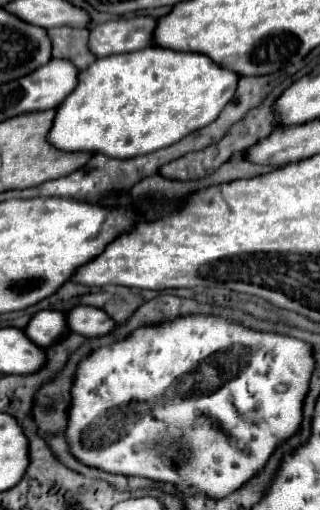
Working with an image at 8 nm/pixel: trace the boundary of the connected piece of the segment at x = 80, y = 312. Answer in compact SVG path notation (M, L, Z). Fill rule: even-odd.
M78 305L66 313L66 327L84 337L100 337L112 331L114 321L102 309Z

